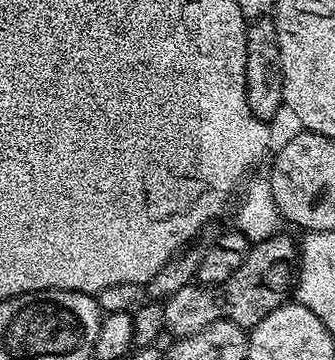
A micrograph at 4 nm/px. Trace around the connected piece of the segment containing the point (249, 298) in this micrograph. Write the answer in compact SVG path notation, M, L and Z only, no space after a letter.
M285 232L253 243L244 264L240 264L240 268L236 268L226 282L216 286L191 284L165 299L162 307L165 333L174 338L186 338L213 322L235 322L243 328L254 326L265 314L291 297L299 265L299 243L293 242Z

